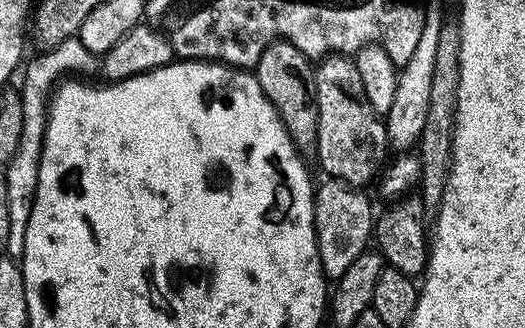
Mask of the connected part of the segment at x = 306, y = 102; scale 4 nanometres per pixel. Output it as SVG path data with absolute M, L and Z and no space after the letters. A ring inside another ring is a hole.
M276 40L263 50L255 67L255 75L262 92L280 114L288 134L298 147L314 145L317 138L317 108L314 104L309 84L309 64L298 46L291 40Z

